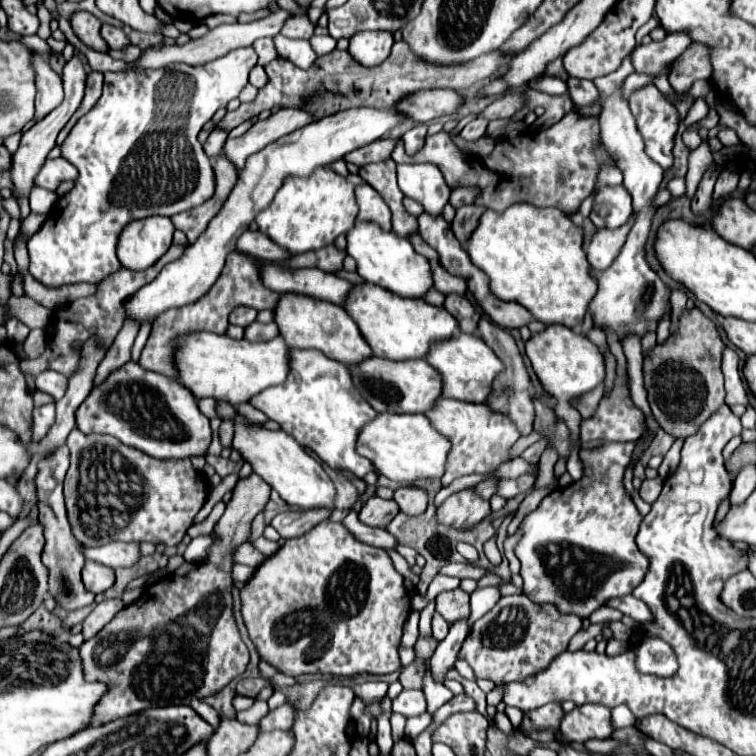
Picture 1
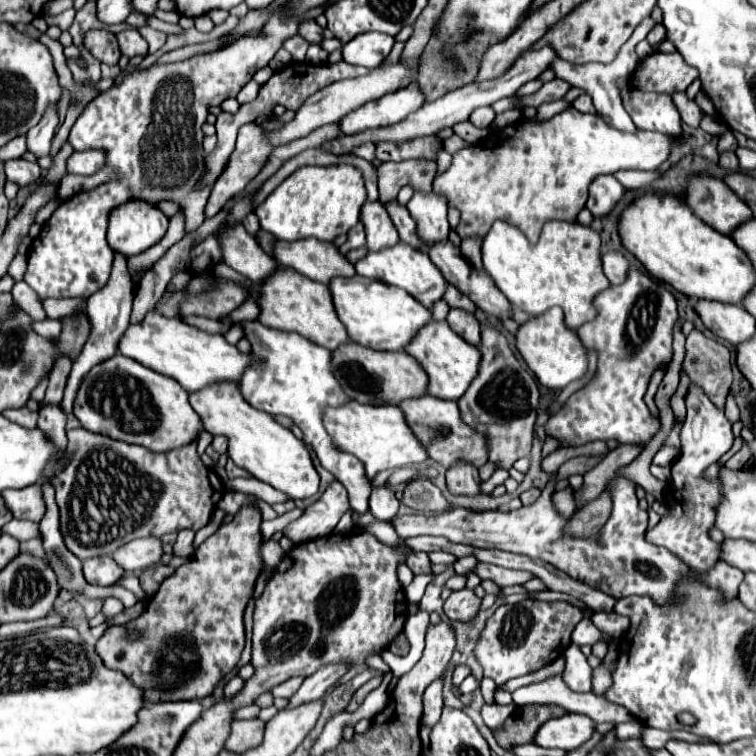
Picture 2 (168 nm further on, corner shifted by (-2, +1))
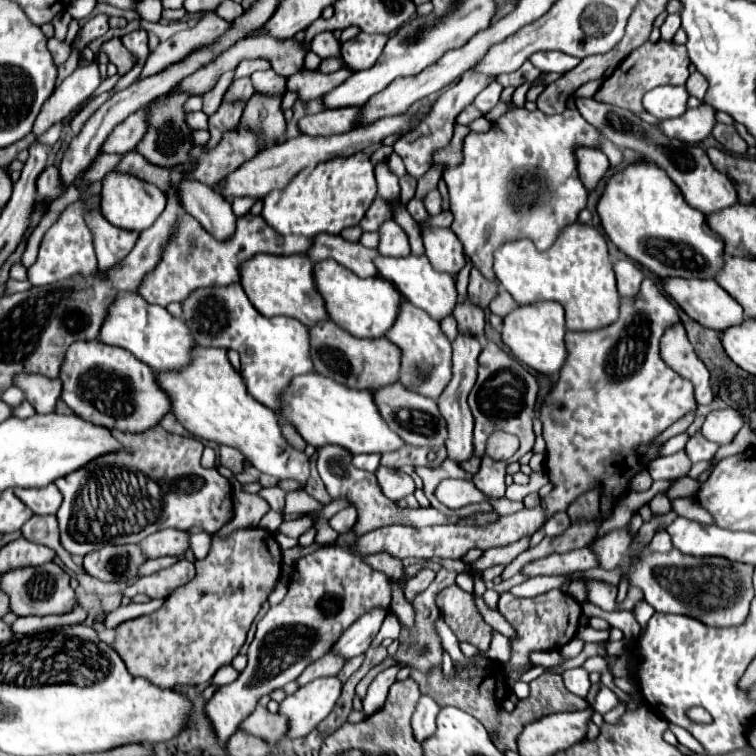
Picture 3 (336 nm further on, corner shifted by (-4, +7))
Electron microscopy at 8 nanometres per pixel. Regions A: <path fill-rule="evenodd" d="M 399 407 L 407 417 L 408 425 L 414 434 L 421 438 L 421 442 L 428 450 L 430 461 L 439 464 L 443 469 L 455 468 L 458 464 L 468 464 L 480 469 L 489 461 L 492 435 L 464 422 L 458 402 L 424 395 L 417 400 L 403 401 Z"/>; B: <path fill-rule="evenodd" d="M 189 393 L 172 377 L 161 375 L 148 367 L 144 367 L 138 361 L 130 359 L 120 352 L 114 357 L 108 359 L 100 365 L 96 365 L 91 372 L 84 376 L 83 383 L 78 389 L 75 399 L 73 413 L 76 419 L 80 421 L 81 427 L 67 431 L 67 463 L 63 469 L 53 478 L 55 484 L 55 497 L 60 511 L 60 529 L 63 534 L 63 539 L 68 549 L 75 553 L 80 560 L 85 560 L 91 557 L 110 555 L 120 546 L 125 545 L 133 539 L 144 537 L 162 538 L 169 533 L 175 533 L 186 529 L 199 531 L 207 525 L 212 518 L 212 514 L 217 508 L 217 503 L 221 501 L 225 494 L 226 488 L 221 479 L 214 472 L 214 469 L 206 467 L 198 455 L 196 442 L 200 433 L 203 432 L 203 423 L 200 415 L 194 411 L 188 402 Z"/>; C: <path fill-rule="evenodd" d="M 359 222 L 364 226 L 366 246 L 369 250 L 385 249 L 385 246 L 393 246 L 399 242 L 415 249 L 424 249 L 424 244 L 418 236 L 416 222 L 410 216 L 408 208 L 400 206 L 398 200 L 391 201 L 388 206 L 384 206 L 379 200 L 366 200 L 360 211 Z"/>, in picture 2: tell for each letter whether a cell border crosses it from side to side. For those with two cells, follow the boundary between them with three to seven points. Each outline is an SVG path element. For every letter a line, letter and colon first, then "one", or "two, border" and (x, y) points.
A: one
B: two, border (81, 426), (91, 432), (140, 444), (154, 452), (166, 452), (195, 442)
C: two, border (387, 206), (386, 210), (400, 241)

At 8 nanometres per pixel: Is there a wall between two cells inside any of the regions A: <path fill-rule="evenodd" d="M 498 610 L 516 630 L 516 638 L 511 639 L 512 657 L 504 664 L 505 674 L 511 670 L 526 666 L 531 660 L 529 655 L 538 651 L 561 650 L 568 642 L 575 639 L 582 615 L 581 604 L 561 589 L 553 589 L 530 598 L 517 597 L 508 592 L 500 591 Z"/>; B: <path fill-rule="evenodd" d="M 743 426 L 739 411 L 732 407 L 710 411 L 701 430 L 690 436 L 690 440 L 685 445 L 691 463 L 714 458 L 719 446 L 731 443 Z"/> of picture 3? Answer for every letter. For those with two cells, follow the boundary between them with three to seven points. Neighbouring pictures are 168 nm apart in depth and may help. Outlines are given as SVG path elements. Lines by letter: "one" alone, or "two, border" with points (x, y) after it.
A: one
B: two, border (701, 430), (700, 432), (706, 438), (714, 441), (718, 446)

